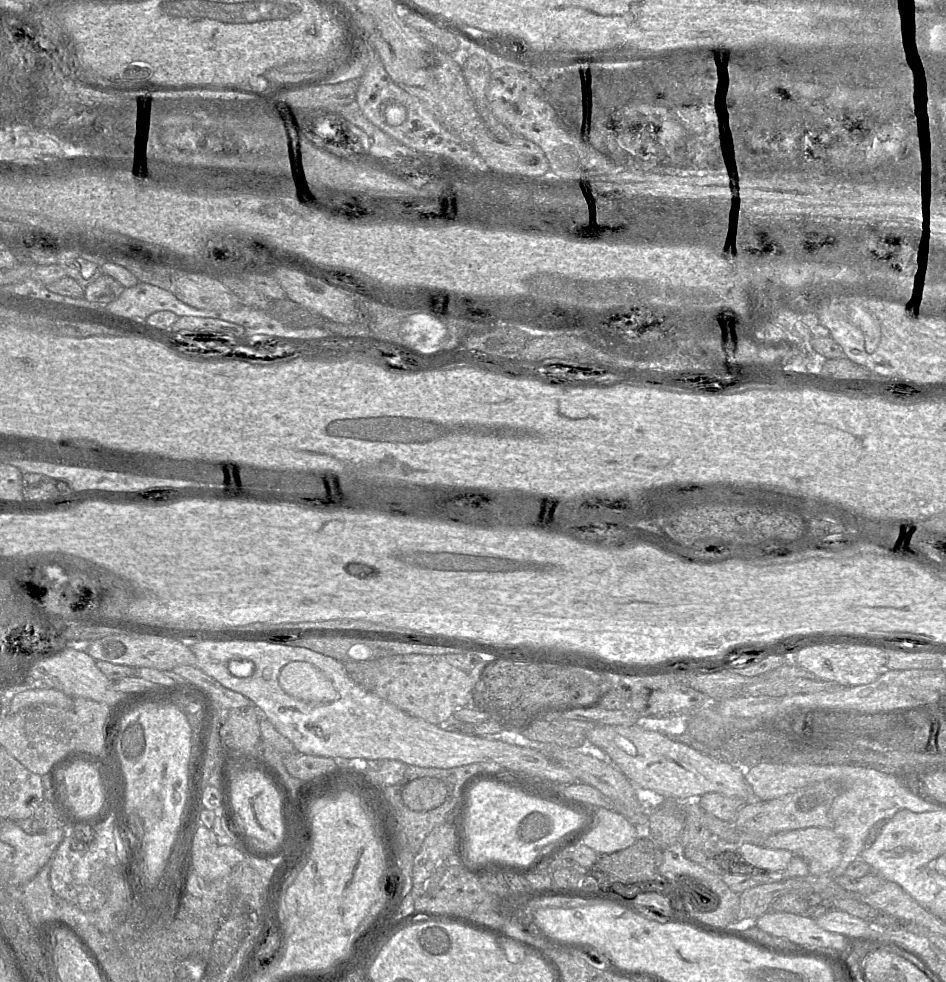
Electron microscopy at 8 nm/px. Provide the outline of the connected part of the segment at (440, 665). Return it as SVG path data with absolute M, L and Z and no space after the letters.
M400 654L373 660L380 662L380 676L374 693L411 715L440 725L458 709L472 705L474 680L465 671L450 665L444 656Z

